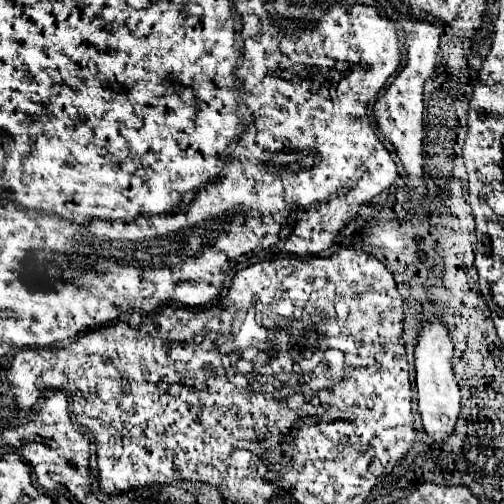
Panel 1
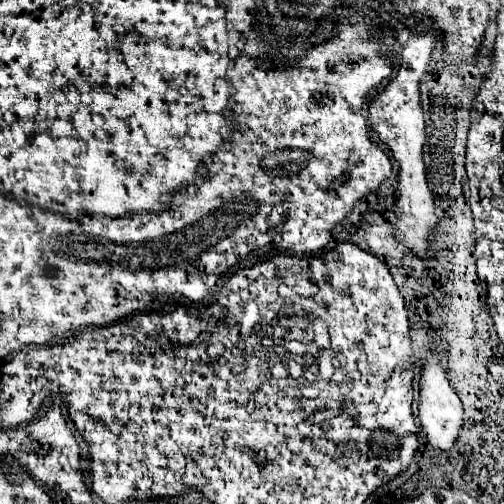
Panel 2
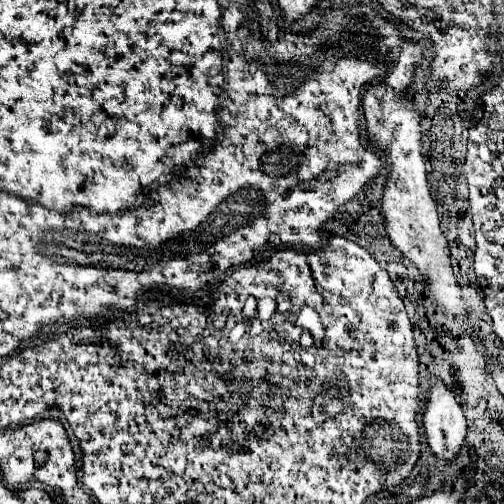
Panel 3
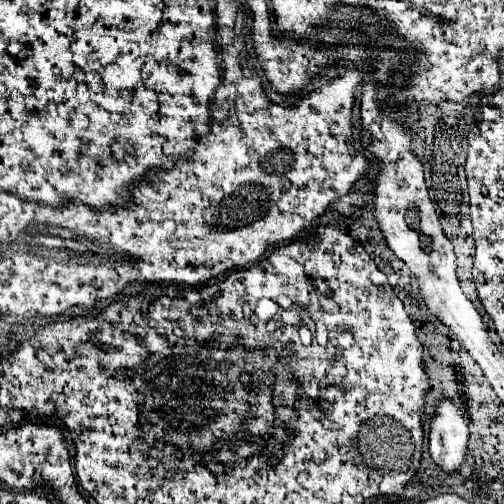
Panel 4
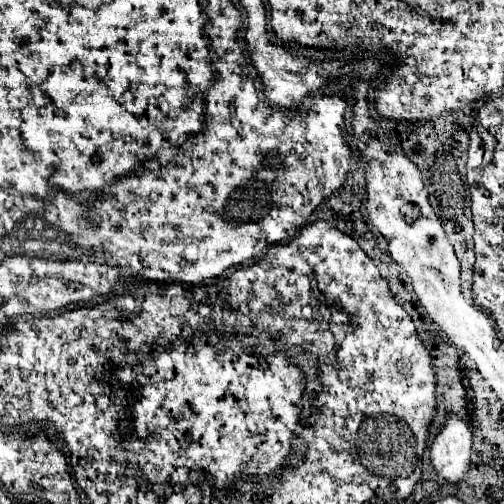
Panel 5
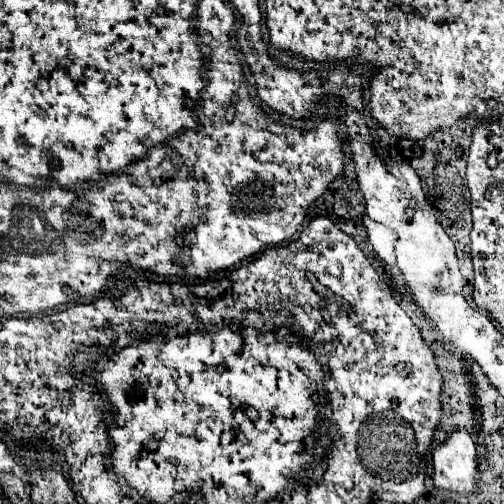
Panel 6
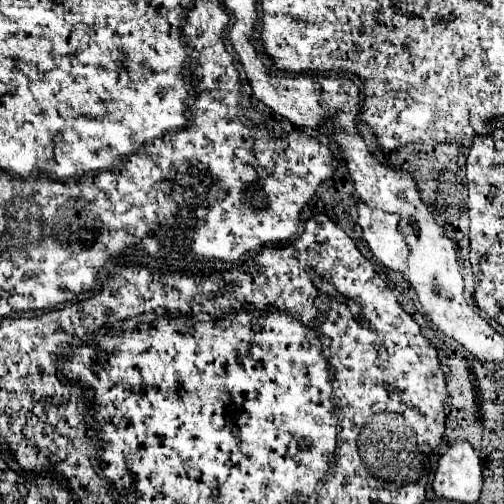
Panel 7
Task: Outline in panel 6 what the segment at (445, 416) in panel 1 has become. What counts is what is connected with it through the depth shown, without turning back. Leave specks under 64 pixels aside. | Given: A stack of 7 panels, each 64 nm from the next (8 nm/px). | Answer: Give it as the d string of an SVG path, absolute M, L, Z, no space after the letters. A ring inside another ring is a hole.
M452 432L448 440L434 450L432 458L436 488L466 496L476 492L476 484L480 480L478 456L474 440L468 432Z

